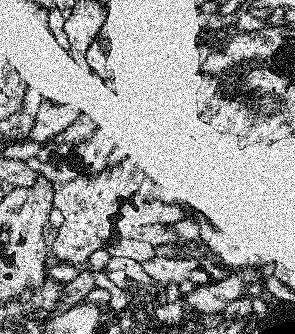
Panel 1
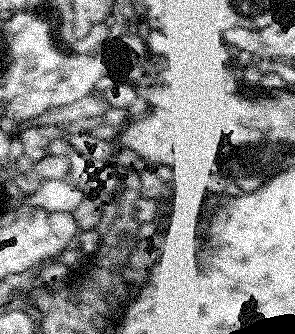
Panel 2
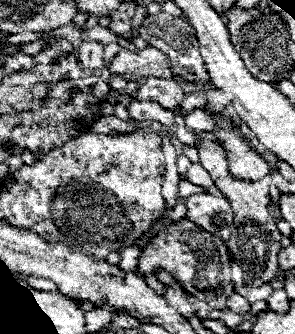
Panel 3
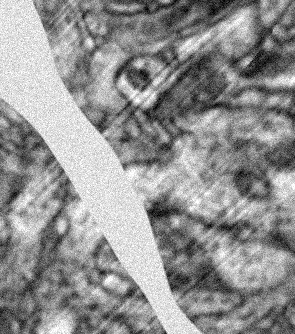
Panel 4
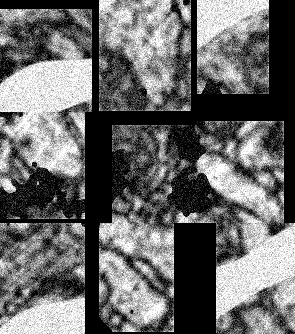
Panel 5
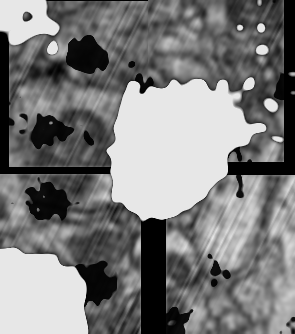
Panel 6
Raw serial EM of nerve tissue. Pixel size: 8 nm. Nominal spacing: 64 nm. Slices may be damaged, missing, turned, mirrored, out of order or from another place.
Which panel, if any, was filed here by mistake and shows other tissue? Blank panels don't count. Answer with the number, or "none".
2

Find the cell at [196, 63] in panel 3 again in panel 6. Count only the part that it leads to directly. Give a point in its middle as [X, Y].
[237, 64]

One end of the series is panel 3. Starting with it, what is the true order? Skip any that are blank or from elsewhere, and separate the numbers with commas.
3, 5, 6, 4, 1

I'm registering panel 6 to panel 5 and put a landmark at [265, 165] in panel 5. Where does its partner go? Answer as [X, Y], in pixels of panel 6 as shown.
[68, 254]

